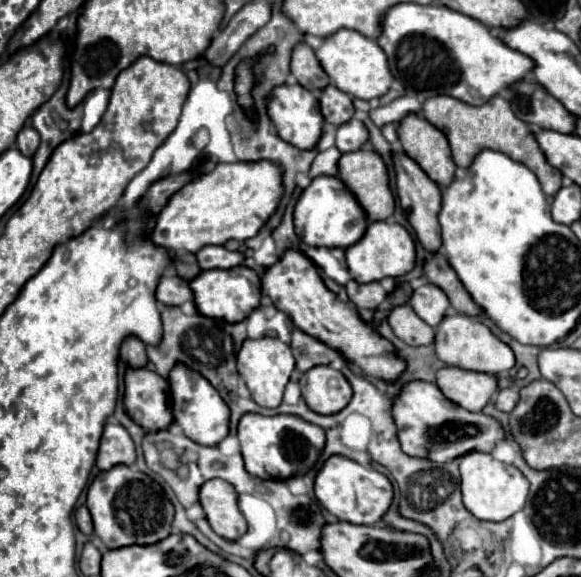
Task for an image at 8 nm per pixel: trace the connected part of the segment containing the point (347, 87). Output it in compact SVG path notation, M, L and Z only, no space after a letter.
M343 28L343 30L337 30L335 34L327 36L323 40L323 46L315 50L315 56L321 64L321 68L331 78L331 84L353 98L363 98L363 100L379 98L391 86L391 72L387 66L385 52L379 48L379 44L375 40L365 38L363 34L359 34L355 30Z

